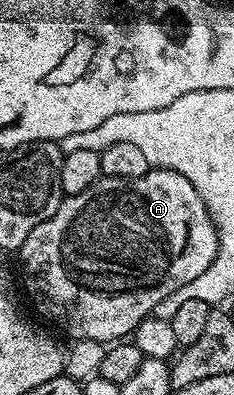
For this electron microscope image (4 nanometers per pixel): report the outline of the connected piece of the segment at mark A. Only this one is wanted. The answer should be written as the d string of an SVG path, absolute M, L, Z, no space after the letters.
M151 167L150 171L144 173L143 176L137 176L131 180L102 176L88 190L63 198L56 214L40 222L40 226L36 226L36 230L32 230L28 238L24 238L24 246L18 249L16 259L22 263L22 284L26 287L27 294L34 299L35 310L44 319L51 320L58 328L63 328L71 336L71 341L92 339L106 346L111 342L118 342L129 337L137 330L138 323L153 313L157 303L163 302L168 294L179 290L180 286L188 286L188 282L200 278L200 274L204 274L204 270L212 266L217 253L218 230L214 227L200 194L196 194L196 186L192 186L192 182L188 182L188 178L184 178L184 174L176 170Z

